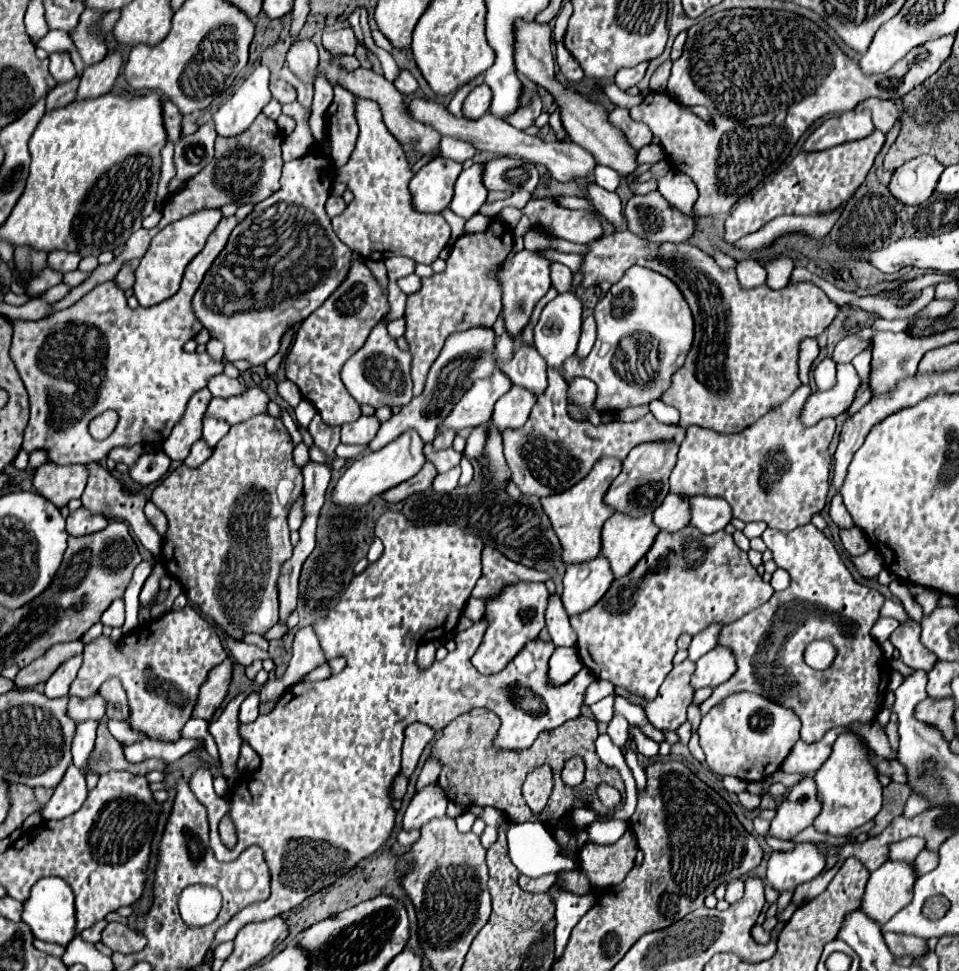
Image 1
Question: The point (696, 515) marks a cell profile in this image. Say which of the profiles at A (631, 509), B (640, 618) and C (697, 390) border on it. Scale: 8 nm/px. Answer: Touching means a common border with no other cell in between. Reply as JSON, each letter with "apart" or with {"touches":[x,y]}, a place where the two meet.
{"A":"apart","B":{"touches":[704,532]},"C":"apart"}

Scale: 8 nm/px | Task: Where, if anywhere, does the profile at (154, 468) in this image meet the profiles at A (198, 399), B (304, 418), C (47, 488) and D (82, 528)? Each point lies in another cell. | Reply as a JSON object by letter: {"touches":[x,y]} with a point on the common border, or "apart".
{"A":{"touches":[165,454]},"B":"apart","C":"apart","D":"apart"}

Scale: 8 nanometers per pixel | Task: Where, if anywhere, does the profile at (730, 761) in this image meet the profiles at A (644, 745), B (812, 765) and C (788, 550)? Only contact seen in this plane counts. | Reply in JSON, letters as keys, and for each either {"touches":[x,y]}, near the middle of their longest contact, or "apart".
{"A":"apart","B":{"touches":[788,752]},"C":{"touches":[765,698]}}

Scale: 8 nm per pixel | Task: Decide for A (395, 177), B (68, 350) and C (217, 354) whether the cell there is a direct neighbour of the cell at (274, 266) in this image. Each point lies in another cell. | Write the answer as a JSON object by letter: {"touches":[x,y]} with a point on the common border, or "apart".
{"A":{"touches":[338,236]},"B":{"touches":[204,276]},"C":{"touches":[221,344]}}

